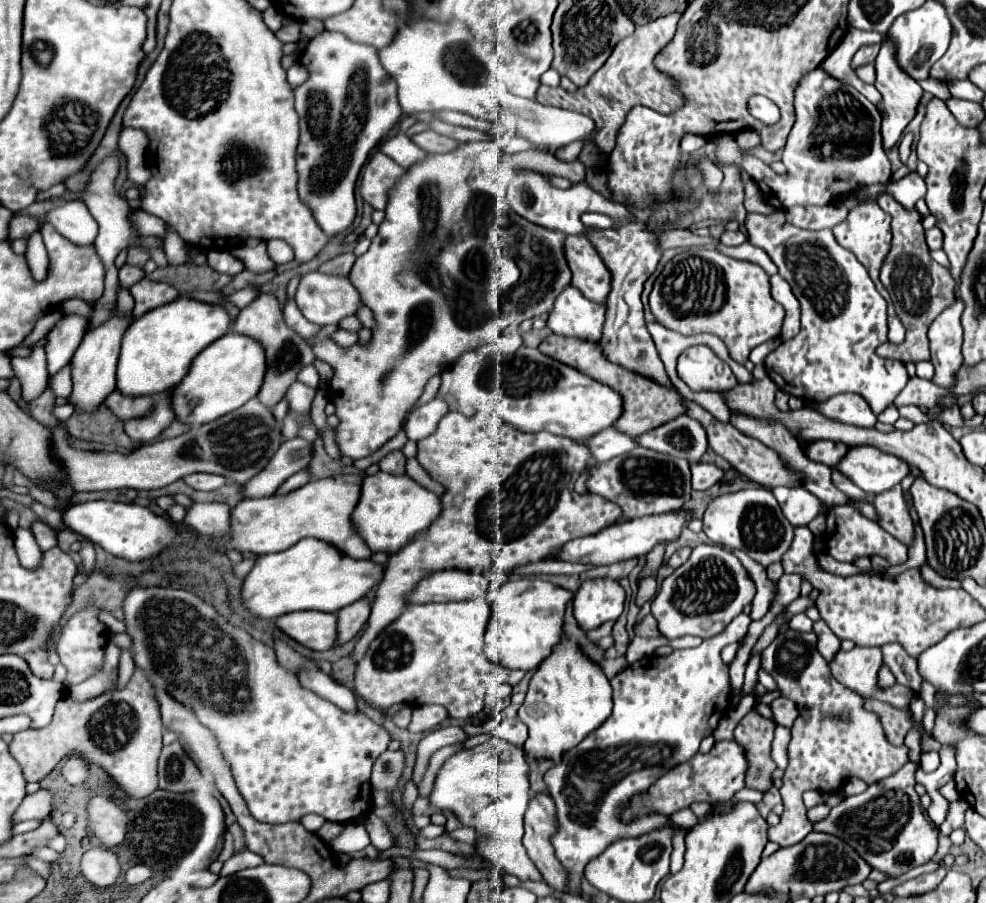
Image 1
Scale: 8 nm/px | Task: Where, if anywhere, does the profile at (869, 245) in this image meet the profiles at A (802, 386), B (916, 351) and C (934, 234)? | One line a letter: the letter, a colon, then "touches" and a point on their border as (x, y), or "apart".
A: touches (854, 256)
B: touches (880, 279)
C: apart

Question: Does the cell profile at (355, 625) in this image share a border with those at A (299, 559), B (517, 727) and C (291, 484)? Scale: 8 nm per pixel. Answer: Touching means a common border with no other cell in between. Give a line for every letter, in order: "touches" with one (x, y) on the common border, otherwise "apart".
A: touches (352, 603)
B: apart
C: apart

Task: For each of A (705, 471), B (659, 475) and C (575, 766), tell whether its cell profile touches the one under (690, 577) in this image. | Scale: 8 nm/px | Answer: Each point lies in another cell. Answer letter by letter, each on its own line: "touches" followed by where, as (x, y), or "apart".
A: apart
B: apart
C: touches (725, 628)

